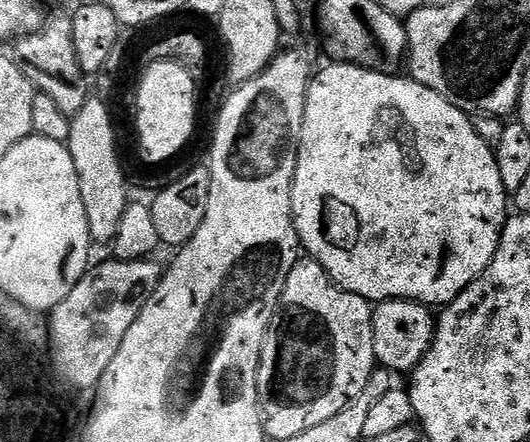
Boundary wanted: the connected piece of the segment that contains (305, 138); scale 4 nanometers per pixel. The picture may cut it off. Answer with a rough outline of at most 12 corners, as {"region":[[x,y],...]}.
{"region":[[410,77],[307,85],[302,250],[439,309],[509,218],[492,144]]}

